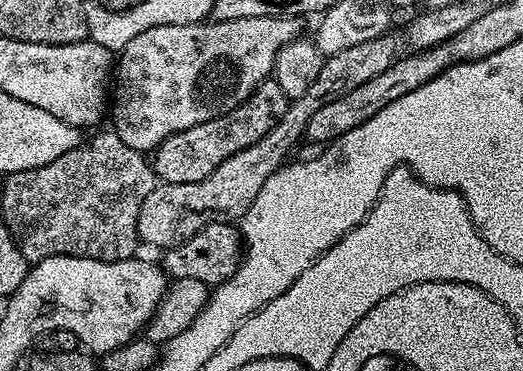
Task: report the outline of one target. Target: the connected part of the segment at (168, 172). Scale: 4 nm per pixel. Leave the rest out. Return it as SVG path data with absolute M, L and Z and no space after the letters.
M276 79L265 81L239 107L227 111L227 115L219 115L215 119L207 119L207 123L199 123L195 127L187 127L183 131L173 133L151 153L151 164L156 176L164 184L195 183L199 179L207 179L219 163L231 159L243 147L251 147L267 135L283 119L289 110L290 98L283 95L283 87L279 87Z

